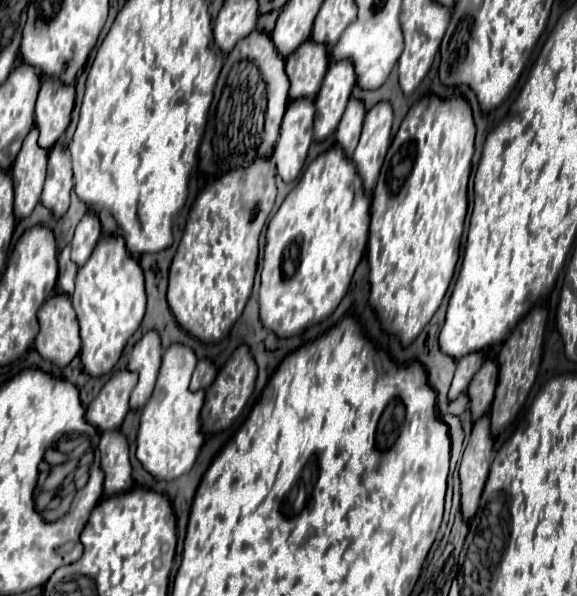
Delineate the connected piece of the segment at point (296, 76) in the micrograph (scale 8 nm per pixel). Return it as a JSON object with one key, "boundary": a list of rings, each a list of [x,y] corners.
{"boundary":[[[305,41],[285,59],[285,71],[291,81],[289,99],[315,99],[329,67],[329,51],[325,45]]]}

